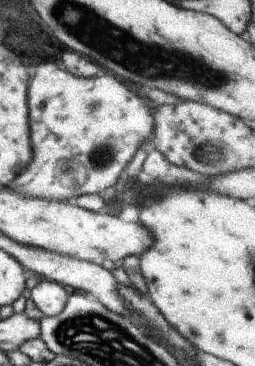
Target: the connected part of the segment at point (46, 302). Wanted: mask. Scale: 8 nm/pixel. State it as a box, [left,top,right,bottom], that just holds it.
[29,279,69,317]

